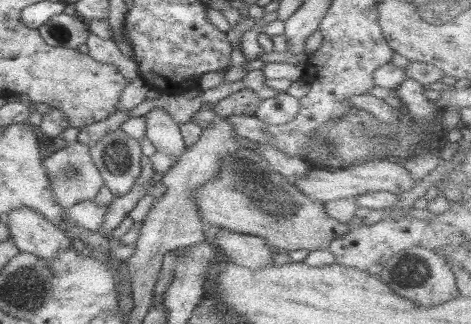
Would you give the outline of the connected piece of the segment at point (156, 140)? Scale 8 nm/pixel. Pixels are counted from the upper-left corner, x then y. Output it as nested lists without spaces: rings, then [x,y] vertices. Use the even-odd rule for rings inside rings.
[[[160,107],[152,108],[144,115],[146,121],[147,137],[156,147],[157,152],[170,155],[174,163],[181,154],[186,153],[187,146],[179,130],[179,124]]]

